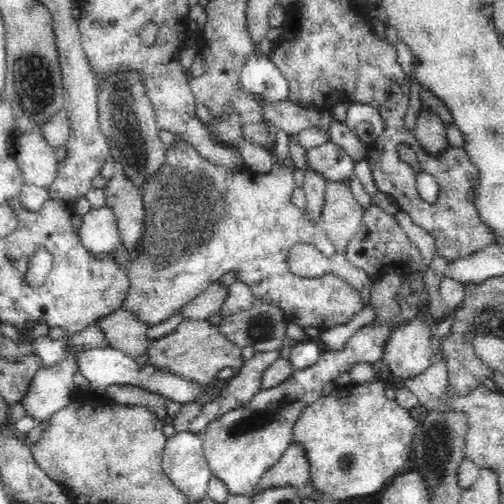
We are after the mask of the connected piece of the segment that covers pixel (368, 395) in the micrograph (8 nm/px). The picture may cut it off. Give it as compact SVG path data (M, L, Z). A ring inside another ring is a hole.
M380 380L356 386L350 390L350 396L334 394L322 396L312 406L306 406L298 418L298 426L294 428L294 442L306 450L306 458L310 462L310 484L334 500L346 498L368 498L380 494L386 486L394 482L398 474L402 474L406 460L412 452L414 432L418 432L420 422L410 416L408 410L400 408L396 400L386 398L388 386Z

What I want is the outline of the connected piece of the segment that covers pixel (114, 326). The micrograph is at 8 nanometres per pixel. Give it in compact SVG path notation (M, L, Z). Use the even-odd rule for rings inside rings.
M118 308L108 316L102 316L96 320L96 324L102 328L102 334L106 334L108 348L120 350L132 360L146 354L152 340L146 336L148 326L142 322L130 308Z

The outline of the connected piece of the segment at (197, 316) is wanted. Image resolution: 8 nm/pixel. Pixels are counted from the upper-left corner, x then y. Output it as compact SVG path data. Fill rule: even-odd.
M214 282L198 298L194 298L192 302L186 302L186 306L180 308L176 314L184 322L186 320L208 320L220 312L220 306L226 300L226 296L228 296L228 290L220 282Z

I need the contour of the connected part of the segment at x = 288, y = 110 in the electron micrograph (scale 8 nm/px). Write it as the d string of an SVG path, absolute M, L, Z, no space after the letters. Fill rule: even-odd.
M256 100L262 106L264 120L272 120L280 130L284 130L290 136L300 134L306 128L320 128L326 130L326 134L332 134L330 124L334 120L332 112L328 110L304 110L290 100L282 102L266 102L266 100Z

